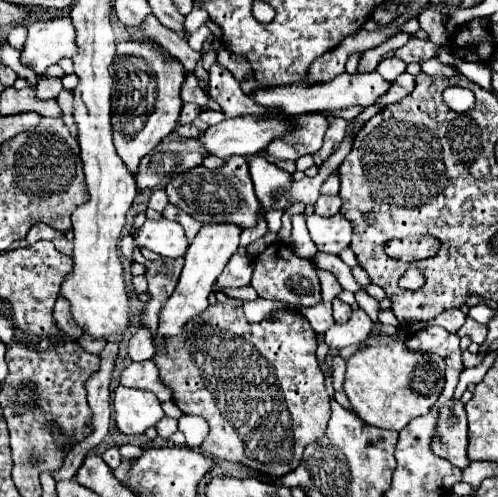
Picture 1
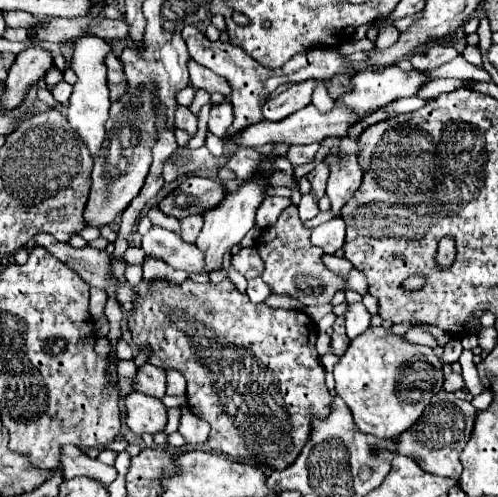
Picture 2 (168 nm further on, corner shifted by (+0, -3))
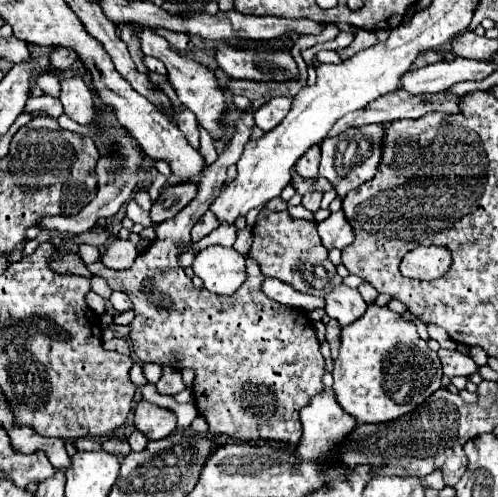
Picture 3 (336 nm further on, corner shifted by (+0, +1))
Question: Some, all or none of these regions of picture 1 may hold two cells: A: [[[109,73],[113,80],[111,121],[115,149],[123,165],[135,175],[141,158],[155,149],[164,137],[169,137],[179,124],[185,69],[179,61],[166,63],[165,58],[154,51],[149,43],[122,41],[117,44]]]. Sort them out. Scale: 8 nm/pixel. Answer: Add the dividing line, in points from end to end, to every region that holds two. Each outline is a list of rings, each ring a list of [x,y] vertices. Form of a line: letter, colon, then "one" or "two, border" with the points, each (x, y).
A: one

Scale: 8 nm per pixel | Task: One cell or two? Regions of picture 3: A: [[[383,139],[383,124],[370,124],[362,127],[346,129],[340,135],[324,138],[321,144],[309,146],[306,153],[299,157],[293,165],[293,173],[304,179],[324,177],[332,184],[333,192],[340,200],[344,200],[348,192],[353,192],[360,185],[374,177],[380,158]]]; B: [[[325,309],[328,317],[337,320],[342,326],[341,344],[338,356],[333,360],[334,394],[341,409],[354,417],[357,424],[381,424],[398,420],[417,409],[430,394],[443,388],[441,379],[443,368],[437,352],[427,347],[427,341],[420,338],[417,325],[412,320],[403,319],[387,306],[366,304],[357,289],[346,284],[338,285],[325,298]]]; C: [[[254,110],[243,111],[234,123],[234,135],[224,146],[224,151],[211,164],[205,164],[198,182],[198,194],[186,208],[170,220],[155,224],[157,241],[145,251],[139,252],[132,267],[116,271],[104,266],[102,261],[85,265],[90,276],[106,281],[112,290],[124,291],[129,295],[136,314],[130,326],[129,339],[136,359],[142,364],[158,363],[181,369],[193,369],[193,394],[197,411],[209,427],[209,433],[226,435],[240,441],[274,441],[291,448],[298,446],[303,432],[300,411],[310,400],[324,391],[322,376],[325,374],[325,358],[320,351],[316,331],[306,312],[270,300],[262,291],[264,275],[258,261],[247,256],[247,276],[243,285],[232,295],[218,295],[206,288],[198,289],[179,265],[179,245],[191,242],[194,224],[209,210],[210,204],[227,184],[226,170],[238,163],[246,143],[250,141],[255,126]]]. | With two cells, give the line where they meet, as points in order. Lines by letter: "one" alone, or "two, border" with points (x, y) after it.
A: two, border (319, 144), (319, 160), (319, 175)
B: two, border (367, 304), (366, 310), (359, 318), (342, 328)
C: one

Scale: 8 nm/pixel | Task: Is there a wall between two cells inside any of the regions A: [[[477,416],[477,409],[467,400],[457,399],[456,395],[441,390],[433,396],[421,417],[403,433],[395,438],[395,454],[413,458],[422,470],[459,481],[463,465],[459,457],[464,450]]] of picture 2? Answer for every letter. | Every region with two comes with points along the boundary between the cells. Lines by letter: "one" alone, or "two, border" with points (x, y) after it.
A: one

